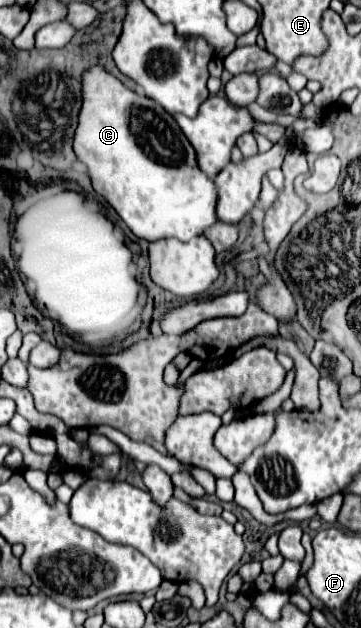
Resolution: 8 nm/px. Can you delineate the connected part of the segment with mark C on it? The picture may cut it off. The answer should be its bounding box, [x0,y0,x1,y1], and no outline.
[73,68,217,242]

